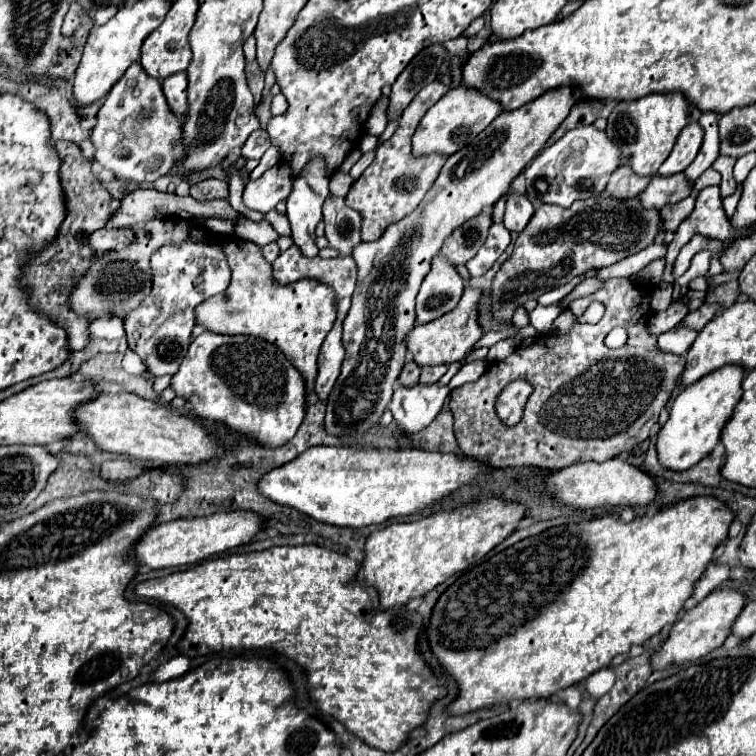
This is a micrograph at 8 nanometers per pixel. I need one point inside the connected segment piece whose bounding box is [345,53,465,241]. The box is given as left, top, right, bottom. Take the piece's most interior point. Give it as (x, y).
(391, 187)

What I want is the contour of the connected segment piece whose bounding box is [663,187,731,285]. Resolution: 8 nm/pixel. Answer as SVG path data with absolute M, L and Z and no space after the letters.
M707 187L701 193L697 193L695 199L695 211L679 225L673 241L667 247L667 255L665 255L665 273L663 273L663 281L667 283L675 283L673 277L673 263L681 251L681 247L685 243L691 241L693 235L705 235L705 237L713 237L713 239L721 239L725 241L729 237L729 219L725 217L725 209L723 209L723 201L721 201L721 193L719 187Z

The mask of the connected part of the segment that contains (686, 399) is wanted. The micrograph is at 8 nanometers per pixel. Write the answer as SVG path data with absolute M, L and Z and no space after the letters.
M721 367L721 371L705 375L705 379L691 383L679 393L673 401L671 417L657 437L657 453L663 467L671 471L685 471L713 451L713 447L721 441L721 427L725 427L729 415L733 415L737 399L741 399L743 375L745 371L741 371L741 367Z

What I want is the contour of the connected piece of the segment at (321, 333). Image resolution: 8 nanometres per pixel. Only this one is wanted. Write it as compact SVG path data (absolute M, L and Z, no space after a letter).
M229 235L221 239L221 247L231 265L233 277L229 287L197 307L197 323L221 335L255 335L277 343L277 347L303 373L307 391L313 389L317 377L317 355L325 335L337 317L337 297L325 283L301 279L293 285L279 285L273 279L273 265L265 261L261 247Z

